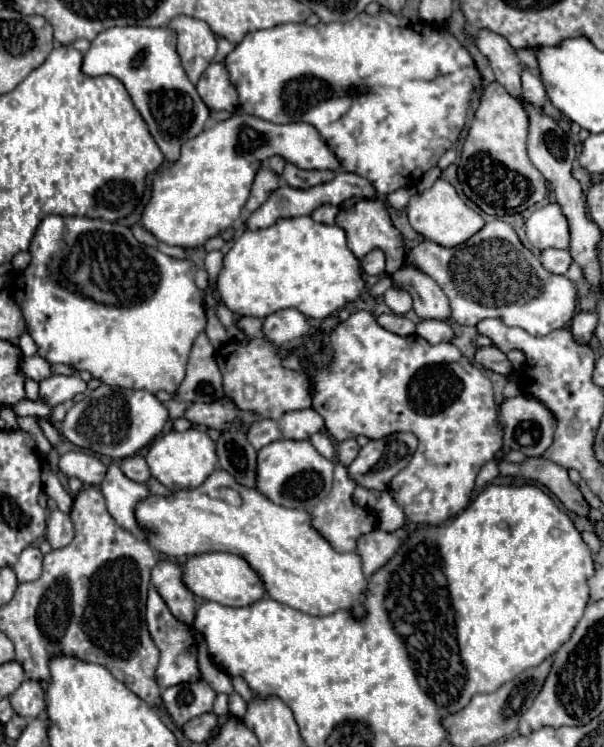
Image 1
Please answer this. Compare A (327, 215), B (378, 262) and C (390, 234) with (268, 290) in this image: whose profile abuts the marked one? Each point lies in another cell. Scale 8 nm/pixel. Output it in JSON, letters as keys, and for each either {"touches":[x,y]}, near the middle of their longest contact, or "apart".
{"A":{"touches":[320,222]},"B":{"touches":[360,266]},"C":{"touches":[346,241]}}

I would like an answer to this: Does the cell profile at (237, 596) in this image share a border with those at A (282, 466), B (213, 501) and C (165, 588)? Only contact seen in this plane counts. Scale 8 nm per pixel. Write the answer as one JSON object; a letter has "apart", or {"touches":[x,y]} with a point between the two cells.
{"A":"apart","B":{"touches":[242,558]},"C":{"touches":[187,585]}}

